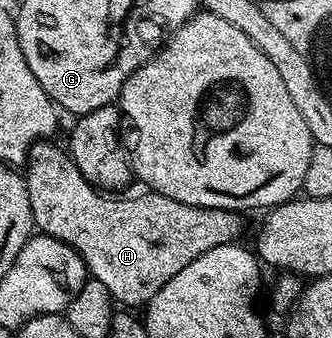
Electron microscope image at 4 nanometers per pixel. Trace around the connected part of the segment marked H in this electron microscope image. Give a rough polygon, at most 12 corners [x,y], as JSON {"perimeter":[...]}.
{"perimeter":[[34,143],[36,230],[141,309],[242,238],[236,211],[112,199],[68,150]]}

